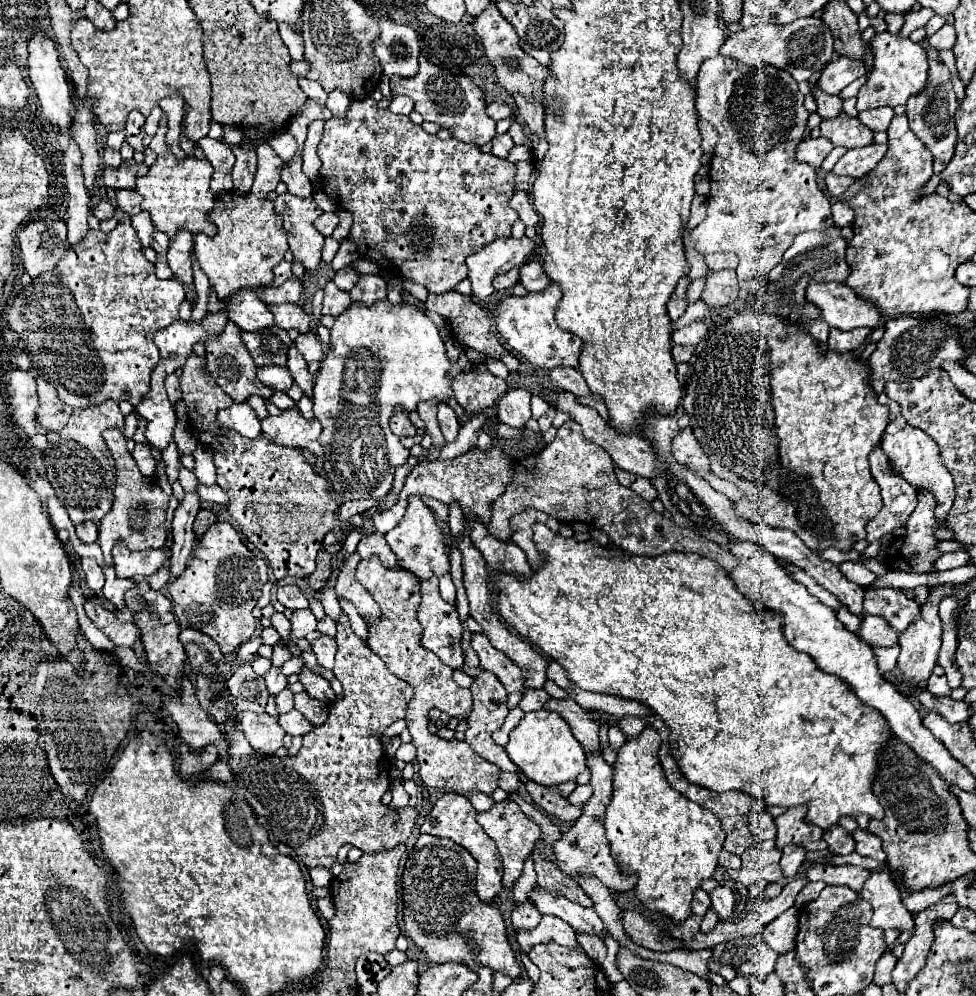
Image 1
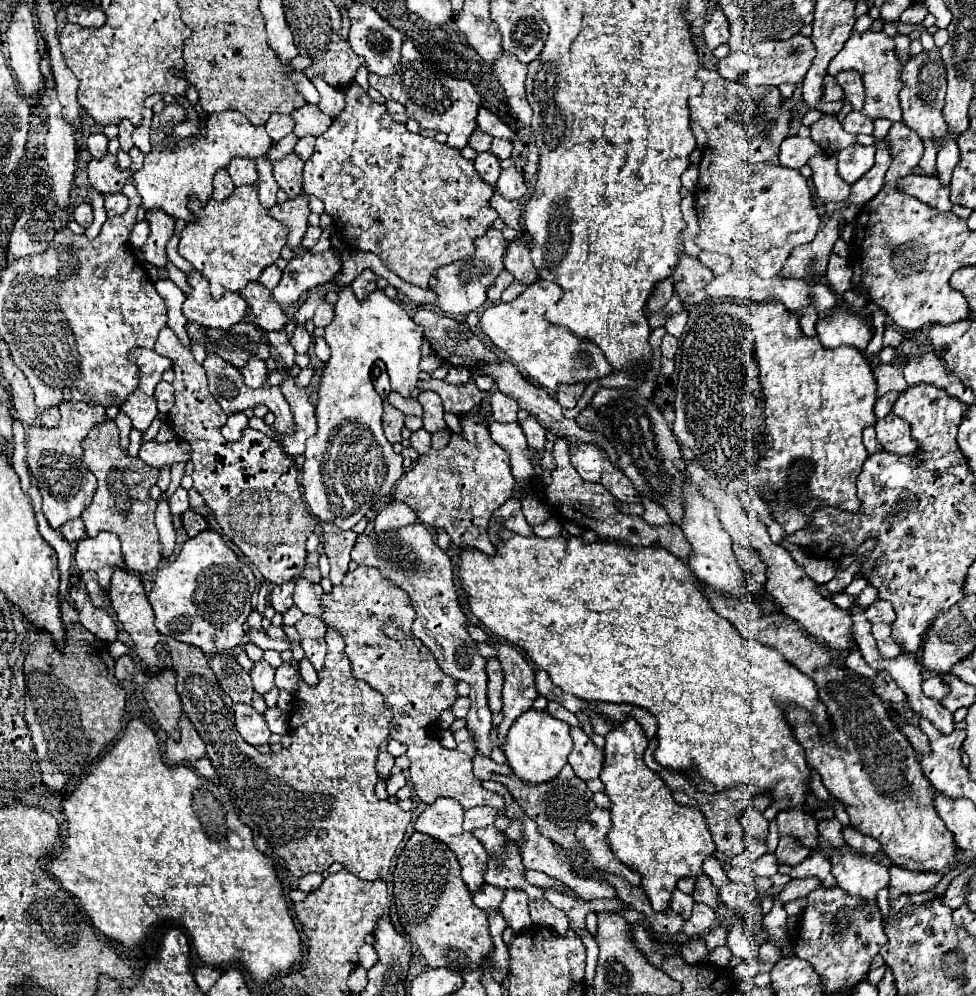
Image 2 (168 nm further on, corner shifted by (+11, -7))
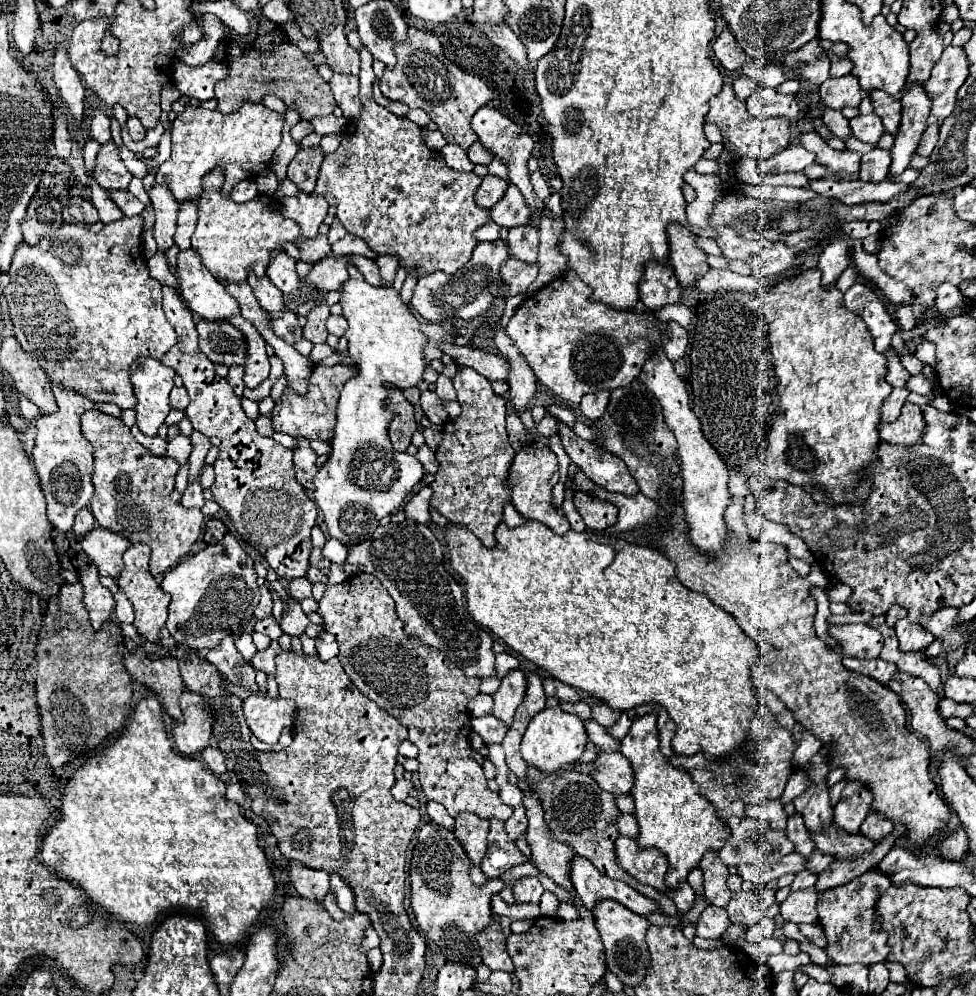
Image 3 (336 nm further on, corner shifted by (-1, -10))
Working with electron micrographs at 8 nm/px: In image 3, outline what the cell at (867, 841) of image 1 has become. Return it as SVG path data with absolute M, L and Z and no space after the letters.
M870 812L866 816L866 820L862 822L860 826L860 834L870 838L872 842L880 842L882 838L886 838L890 832L894 830L894 824L890 820L886 820L884 816L876 814L876 812Z

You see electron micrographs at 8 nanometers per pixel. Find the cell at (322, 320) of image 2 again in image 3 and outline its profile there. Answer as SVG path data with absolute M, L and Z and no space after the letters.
M330 316L328 322L326 322L328 332L336 334L336 336L342 336L346 332L346 326L348 326L348 322L346 322L344 316Z

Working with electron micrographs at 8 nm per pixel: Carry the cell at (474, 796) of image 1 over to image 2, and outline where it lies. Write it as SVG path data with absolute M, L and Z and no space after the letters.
M474 807L464 813L464 829L474 831L474 829L494 825L496 817L498 817L498 811L490 809L490 807Z

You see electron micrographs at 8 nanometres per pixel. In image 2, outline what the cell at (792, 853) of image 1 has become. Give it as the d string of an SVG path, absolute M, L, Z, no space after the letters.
M782 837L776 849L776 859L786 865L798 865L806 855L810 855L810 849L806 849L800 843L794 843L796 837Z

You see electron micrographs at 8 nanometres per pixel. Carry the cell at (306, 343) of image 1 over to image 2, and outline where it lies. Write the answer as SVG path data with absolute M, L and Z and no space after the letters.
M298 323L298 325L296 325L290 343L292 343L292 347L296 349L296 353L308 353L308 347L310 347L310 343L312 343L312 337L310 337L310 333L306 331L306 323Z

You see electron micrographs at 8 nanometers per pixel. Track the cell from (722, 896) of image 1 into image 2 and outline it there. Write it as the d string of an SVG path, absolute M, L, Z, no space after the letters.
M706 873L696 877L696 889L694 889L692 897L698 903L704 903L708 907L718 907L718 889L712 885L712 881Z

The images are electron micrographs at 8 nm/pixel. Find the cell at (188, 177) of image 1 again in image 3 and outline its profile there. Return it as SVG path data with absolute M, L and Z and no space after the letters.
M246 102L234 114L220 114L202 106L186 106L172 122L172 156L158 166L156 184L168 186L176 202L196 200L200 196L200 180L214 168L224 170L224 194L230 196L236 182L256 178L268 170L274 150L282 142L284 116L264 104Z

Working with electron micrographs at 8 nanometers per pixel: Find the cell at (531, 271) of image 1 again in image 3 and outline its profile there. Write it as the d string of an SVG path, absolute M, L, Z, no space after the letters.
M528 224L528 226L518 226L512 228L508 234L508 248L510 254L516 256L522 262L536 262L538 258L538 228Z

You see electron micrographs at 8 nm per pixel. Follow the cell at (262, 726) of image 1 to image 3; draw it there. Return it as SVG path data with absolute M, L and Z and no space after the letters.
M252 694L250 698L246 698L242 708L252 734L270 746L278 742L282 728L292 726L296 712L294 702L282 698L272 700L270 696L262 694Z

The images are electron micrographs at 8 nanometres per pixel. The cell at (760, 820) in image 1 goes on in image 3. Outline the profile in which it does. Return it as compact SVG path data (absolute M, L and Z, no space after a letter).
M764 800L764 802L756 804L756 806L748 806L746 816L756 818L756 820L764 820L774 830L780 830L780 832L786 830L786 814L782 810L780 800Z

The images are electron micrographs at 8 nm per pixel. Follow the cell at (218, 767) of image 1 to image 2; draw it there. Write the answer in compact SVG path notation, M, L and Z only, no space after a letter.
M202 757L194 763L194 771L200 775L200 777L206 777L206 779L212 779L214 777L214 767L210 763L208 757Z

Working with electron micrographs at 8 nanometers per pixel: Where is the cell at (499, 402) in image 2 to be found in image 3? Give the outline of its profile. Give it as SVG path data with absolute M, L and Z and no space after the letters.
M502 328L496 330L494 342L496 342L496 348L500 350L500 354L510 362L510 378L508 378L510 396L508 396L508 402L516 412L524 412L524 410L528 410L528 404L534 398L536 376L530 370L524 356L512 344L512 340L504 334Z

